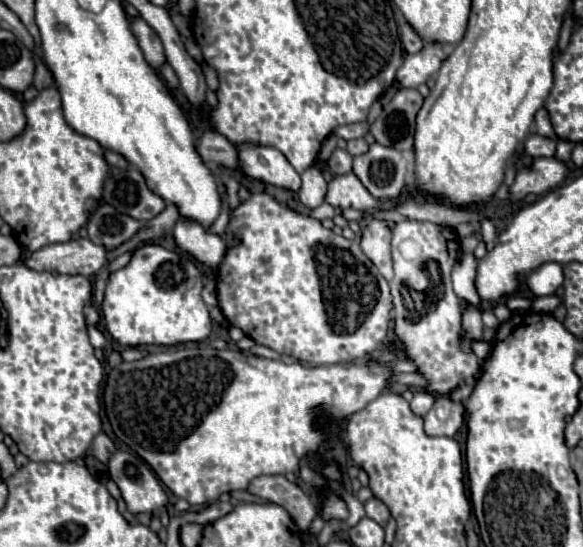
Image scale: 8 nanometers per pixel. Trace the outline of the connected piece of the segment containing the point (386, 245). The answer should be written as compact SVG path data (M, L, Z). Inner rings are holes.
M363 220L363 238L361 250L365 256L379 268L379 272L391 280L393 278L393 262L391 262L391 222L385 220Z

